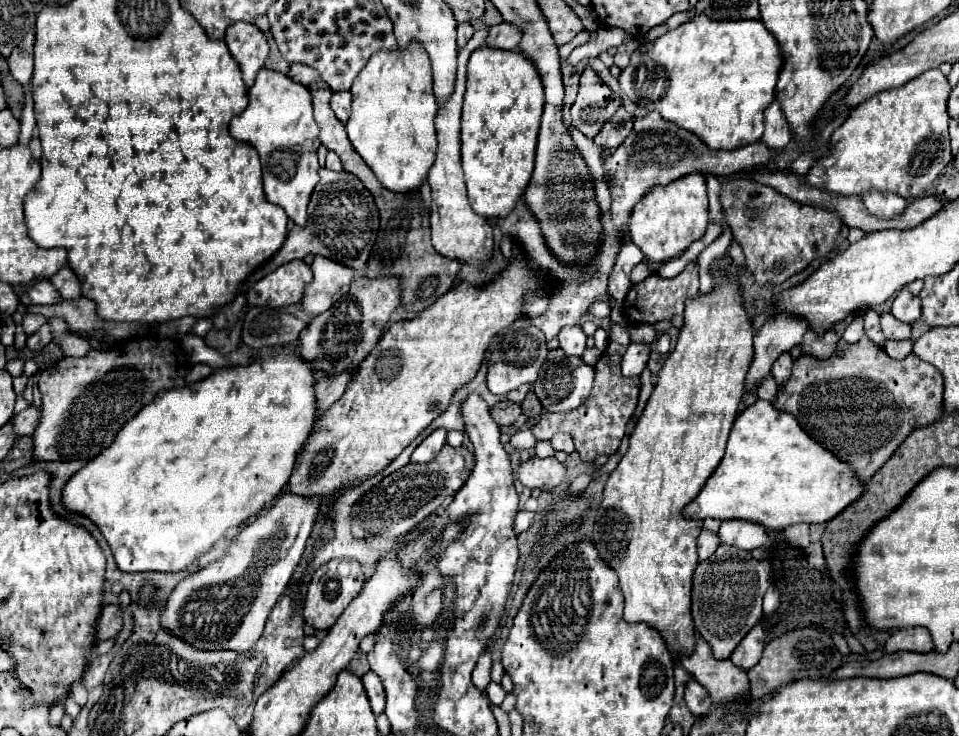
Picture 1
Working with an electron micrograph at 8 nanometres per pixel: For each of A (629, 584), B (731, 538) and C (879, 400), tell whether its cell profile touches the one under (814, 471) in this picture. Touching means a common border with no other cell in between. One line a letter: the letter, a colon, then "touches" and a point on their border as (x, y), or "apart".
A: touches (709, 476)
B: touches (749, 521)
C: touches (819, 442)

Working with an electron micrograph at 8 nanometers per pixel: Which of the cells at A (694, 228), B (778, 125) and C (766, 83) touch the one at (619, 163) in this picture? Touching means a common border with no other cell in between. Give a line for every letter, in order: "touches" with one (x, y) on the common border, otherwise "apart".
A: touches (659, 186)
B: touches (768, 147)
C: touches (697, 136)

